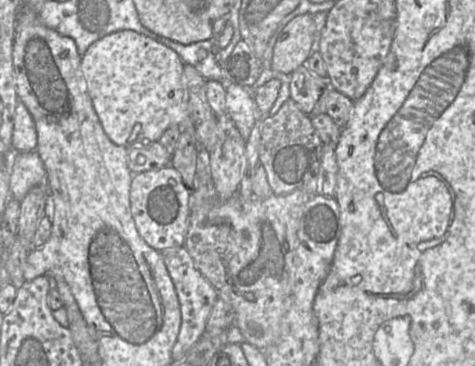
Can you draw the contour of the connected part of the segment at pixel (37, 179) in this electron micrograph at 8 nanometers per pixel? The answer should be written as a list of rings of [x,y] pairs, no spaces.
[[[36,150],[12,153],[10,197],[21,201],[31,188],[46,185],[47,174]]]

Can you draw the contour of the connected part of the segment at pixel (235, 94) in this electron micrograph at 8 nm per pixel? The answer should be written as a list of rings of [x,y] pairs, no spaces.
[[[236,84],[226,87],[226,113],[245,141],[259,119],[252,90]]]

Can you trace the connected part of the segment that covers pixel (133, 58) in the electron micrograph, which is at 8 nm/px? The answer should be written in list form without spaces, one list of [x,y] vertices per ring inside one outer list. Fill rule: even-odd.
[[[121,30],[92,43],[81,58],[81,70],[93,108],[108,138],[116,145],[133,148],[159,141],[169,127],[191,129],[189,101],[184,80],[184,63],[166,45],[133,30]],[[140,125],[138,134],[133,127]]]

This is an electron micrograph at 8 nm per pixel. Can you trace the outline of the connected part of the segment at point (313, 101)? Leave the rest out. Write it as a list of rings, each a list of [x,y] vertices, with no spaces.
[[[306,65],[297,68],[291,76],[290,98],[309,117],[325,113],[324,91],[328,87],[326,78],[311,72]]]

